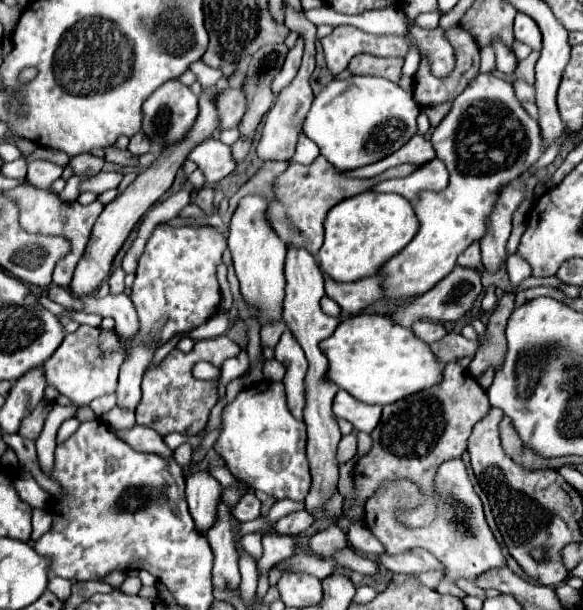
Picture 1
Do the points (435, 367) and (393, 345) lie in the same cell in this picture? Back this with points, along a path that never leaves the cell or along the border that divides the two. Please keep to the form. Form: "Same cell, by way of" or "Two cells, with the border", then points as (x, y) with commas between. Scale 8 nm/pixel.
Same cell, by way of (434, 368), (402, 363)

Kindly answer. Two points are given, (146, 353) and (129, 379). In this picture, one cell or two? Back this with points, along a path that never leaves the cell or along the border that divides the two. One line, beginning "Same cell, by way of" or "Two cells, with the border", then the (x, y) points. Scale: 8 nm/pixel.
Same cell, by way of (132, 366)

